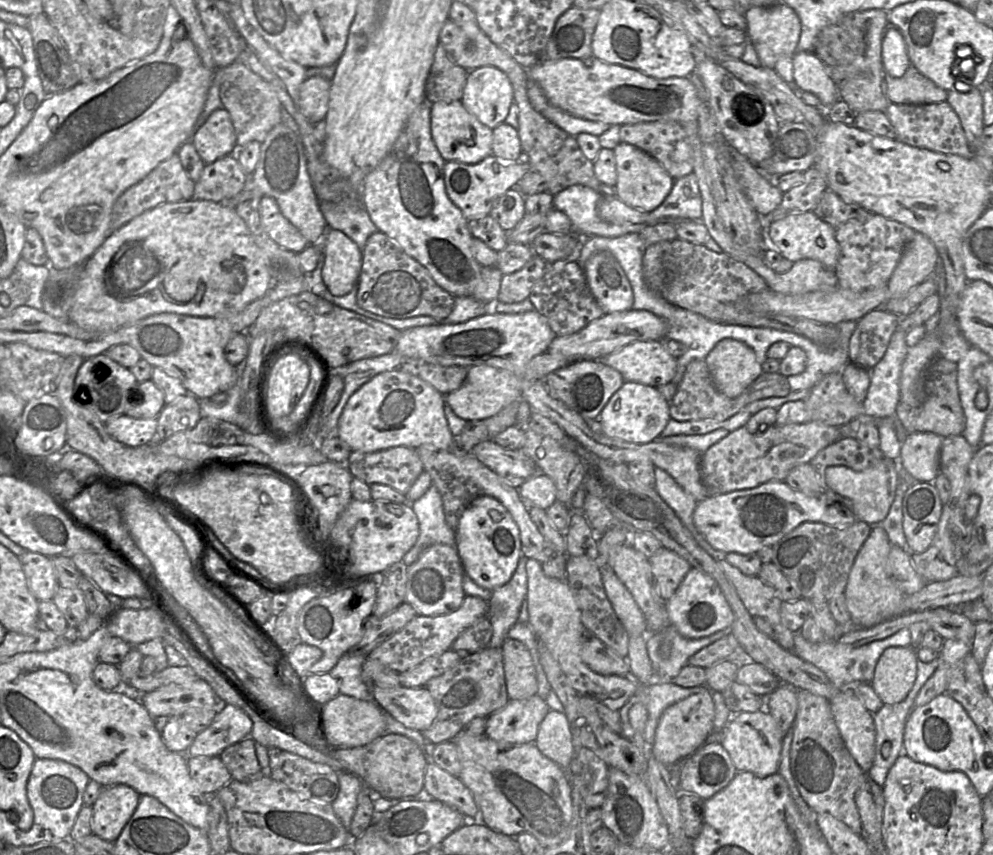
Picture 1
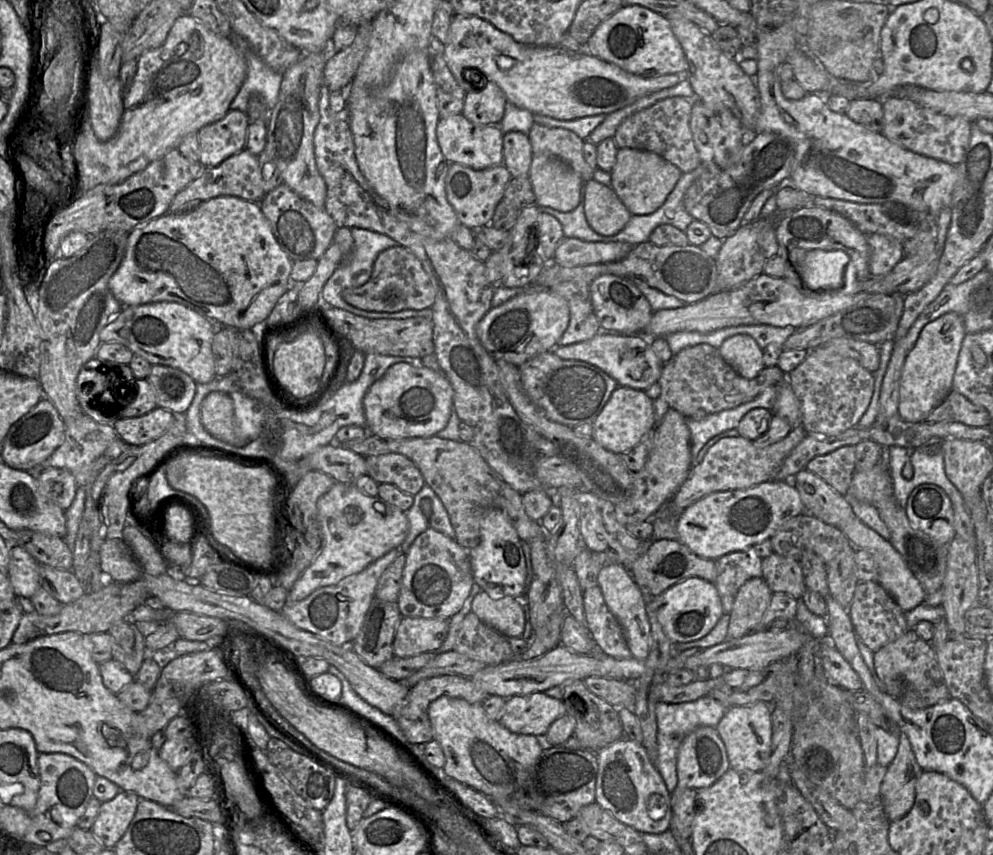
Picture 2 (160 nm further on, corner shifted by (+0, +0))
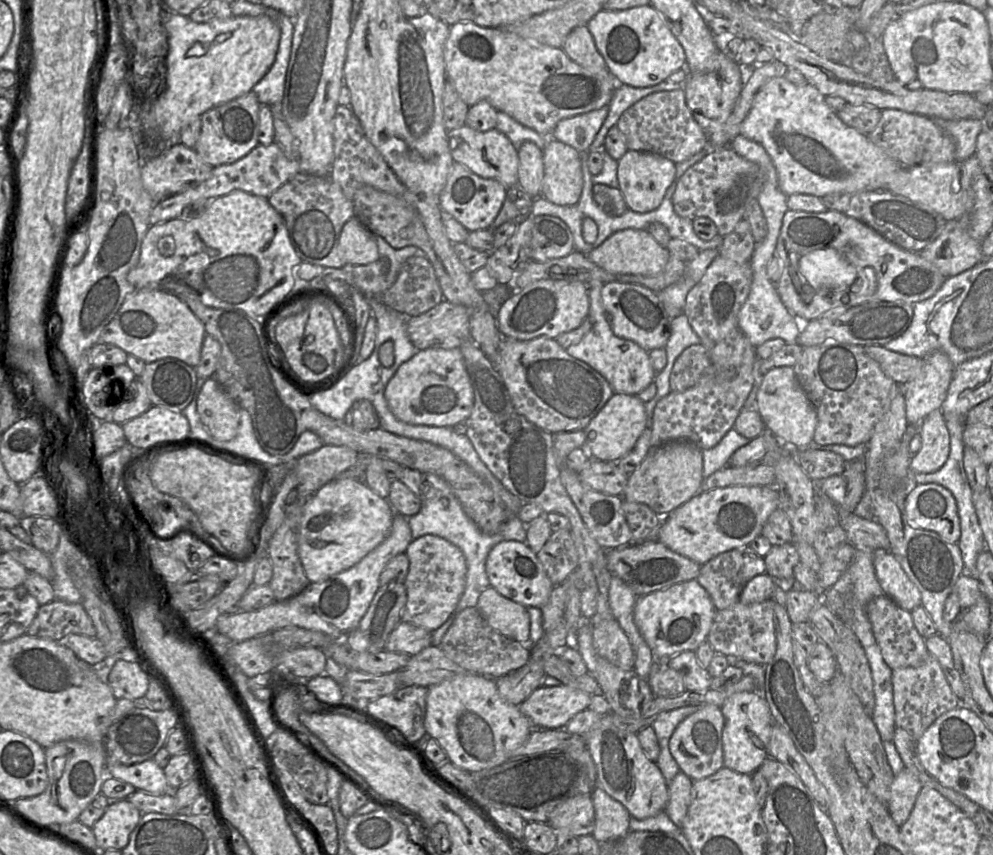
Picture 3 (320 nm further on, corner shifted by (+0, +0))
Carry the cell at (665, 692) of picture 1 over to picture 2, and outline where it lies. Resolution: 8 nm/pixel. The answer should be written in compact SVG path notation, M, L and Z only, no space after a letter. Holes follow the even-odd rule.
M710 695L702 696L694 701L681 703L657 702L655 707L657 722L658 752L654 764L662 776L670 793L678 784L677 756L679 746L686 735L701 726L716 727L725 714L727 707Z

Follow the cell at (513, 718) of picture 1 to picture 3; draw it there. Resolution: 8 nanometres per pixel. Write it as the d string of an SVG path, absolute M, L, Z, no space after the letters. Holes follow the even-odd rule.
M567 684L539 686L520 705L534 728L561 729L578 712L588 708L592 695Z

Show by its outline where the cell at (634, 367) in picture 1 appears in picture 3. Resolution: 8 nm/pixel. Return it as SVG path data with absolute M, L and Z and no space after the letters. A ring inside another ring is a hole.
M598 280L587 283L589 294L588 318L591 322L591 328L578 343L570 345L565 350L570 356L585 362L599 372L608 381L615 393L638 395L654 381L657 372L652 366L649 352L635 342L620 338L613 333L602 304L601 290L604 284Z

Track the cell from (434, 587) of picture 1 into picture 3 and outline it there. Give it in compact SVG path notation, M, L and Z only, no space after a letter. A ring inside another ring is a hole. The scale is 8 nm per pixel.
M432 534L412 540L405 554L409 559L409 570L404 580L407 600L401 620L434 631L453 613L464 592L467 574L465 556L456 545Z

